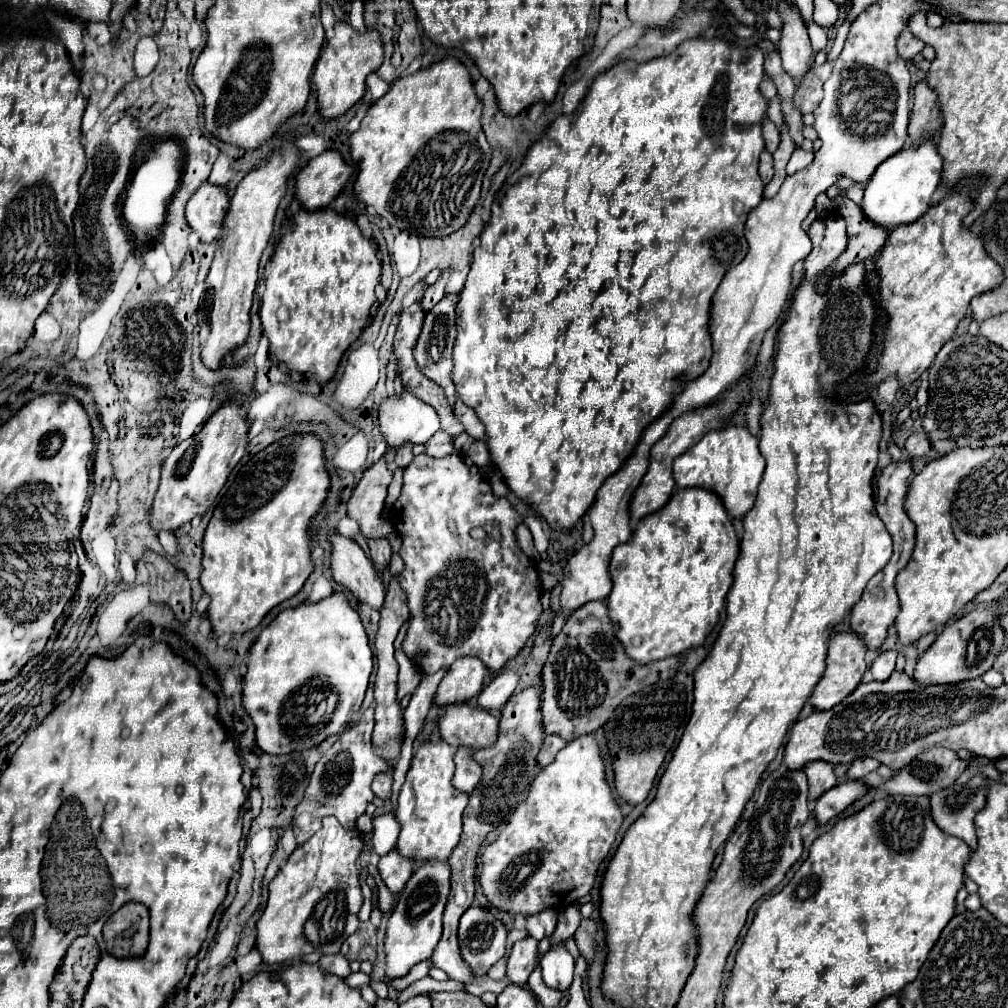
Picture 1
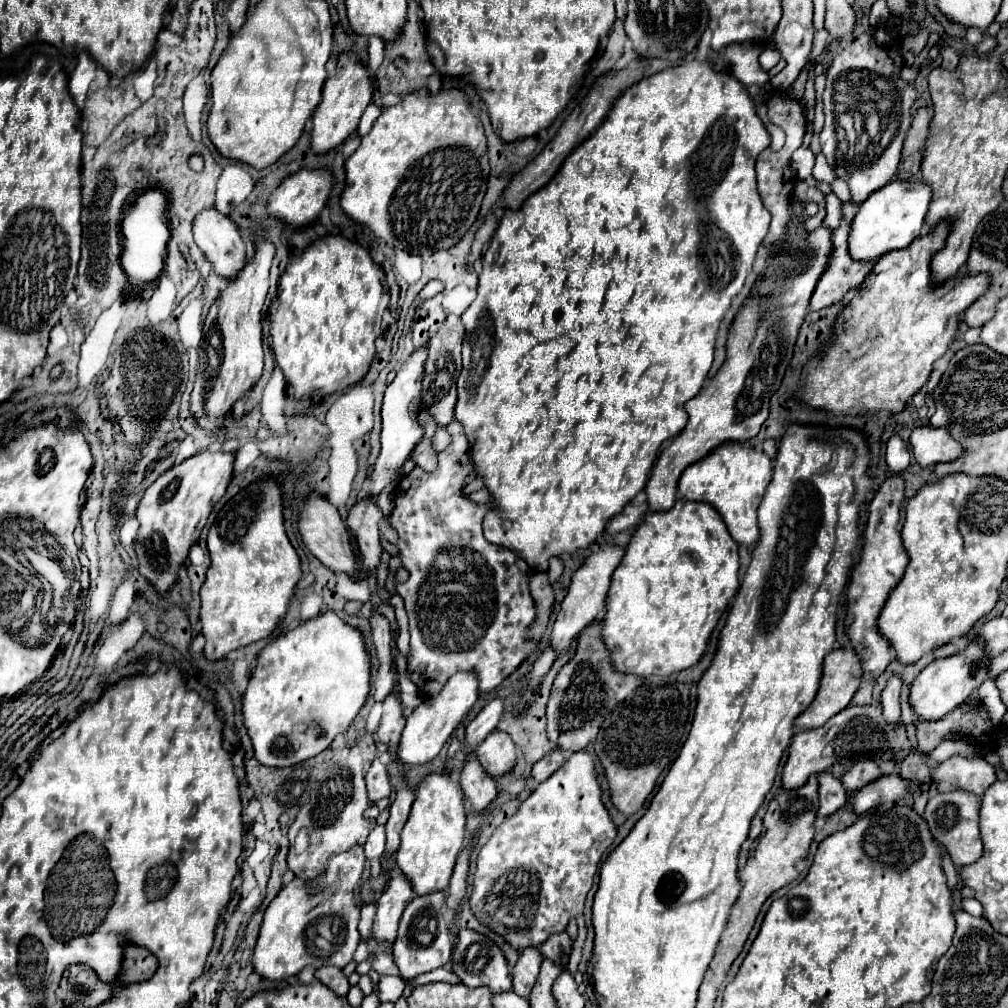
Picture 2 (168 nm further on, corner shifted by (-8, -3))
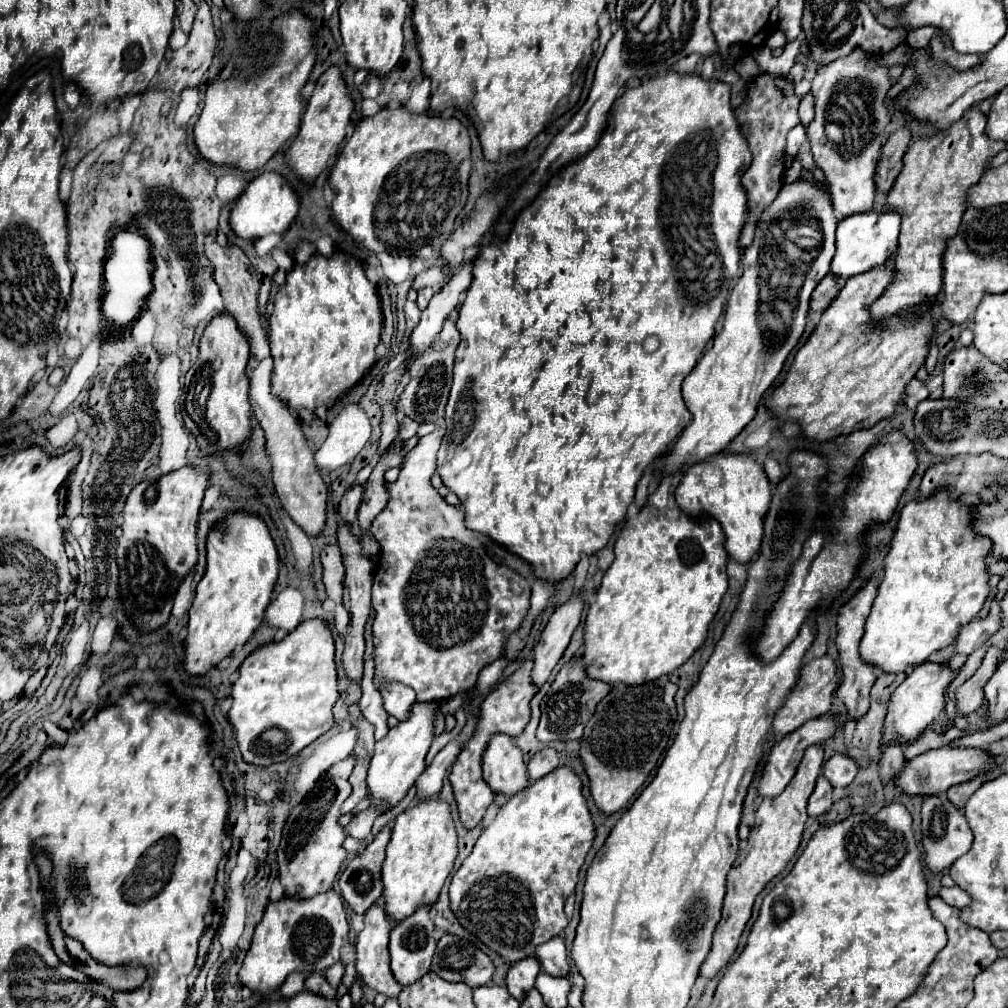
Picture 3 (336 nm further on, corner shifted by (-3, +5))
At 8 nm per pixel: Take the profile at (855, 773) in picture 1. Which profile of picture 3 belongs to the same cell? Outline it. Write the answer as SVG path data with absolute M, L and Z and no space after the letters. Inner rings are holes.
M835 754L825 762L823 774L829 778L833 788L843 788L853 782L853 778L857 776L857 770L859 768L857 768L857 762L853 762L853 758L849 758L847 754Z

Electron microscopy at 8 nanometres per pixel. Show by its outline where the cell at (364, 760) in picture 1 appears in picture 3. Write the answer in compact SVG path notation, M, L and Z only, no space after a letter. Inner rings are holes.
M355 754L333 764L289 814L283 826L281 844L277 848L279 878L281 886L285 888L285 896L311 898L315 894L329 892L333 888L337 874L343 862L347 860L347 850L343 848L343 842L349 834L339 824L339 818L341 818L341 806L351 794L349 774L353 772L353 766L355 766Z

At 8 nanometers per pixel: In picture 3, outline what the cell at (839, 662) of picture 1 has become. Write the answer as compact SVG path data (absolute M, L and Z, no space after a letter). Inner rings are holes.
M825 654L821 658L813 658L809 660L803 670L801 670L801 678L797 682L797 686L793 688L793 692L787 696L785 704L781 706L781 710L777 710L775 714L775 720L773 720L773 730L777 734L789 734L793 730L797 730L803 722L807 720L813 720L813 718L819 718L823 714L827 714L831 710L831 698L833 698L833 692L837 690L839 686L839 672L837 672L837 664L835 660Z

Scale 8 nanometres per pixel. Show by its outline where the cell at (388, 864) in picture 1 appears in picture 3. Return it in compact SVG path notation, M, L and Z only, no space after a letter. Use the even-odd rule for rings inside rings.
M375 902L367 912L365 912L365 928L361 930L361 934L357 936L357 972L363 976L365 986L387 994L389 998L397 998L397 994L401 992L401 984L395 980L391 968L389 968L389 952L387 952L387 942L389 942L389 932L393 928L391 918L385 914L385 906L383 902Z

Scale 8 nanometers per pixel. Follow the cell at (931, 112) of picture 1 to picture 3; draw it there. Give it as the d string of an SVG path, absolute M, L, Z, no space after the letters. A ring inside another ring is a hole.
M903 126L899 130L895 130L881 152L881 160L877 166L877 188L881 192L889 192L895 184L895 178L899 176L901 168L903 168L903 154L907 150L911 142L911 130L909 126Z

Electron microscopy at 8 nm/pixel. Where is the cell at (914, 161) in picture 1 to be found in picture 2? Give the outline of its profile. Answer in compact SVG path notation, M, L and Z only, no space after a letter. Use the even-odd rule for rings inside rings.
M892 180L884 188L876 190L860 208L852 220L850 236L848 236L848 252L854 260L860 262L874 262L890 250L900 250L910 246L914 238L918 238L924 230L924 216L930 204L930 186L922 180L908 180L896 182Z

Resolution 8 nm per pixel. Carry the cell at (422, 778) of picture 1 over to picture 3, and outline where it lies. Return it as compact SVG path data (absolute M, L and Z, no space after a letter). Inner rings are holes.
M439 796L415 800L409 810L401 812L393 824L391 842L387 844L387 860L383 864L383 900L385 912L401 922L419 904L433 904L445 884L457 856L457 834L451 818L449 802Z

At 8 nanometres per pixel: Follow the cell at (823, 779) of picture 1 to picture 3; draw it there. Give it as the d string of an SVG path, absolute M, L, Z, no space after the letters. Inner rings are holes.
M821 774L817 778L817 784L815 784L815 790L807 802L807 814L809 816L821 816L825 814L829 808L831 808L831 792L833 792L833 786L831 782Z

